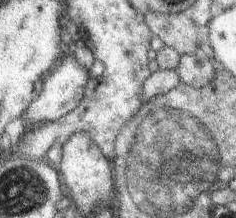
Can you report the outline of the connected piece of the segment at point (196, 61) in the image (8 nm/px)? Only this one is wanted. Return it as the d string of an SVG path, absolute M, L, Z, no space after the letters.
M199 50L195 54L182 54L176 73L185 84L201 88L210 83L217 68L216 61Z

